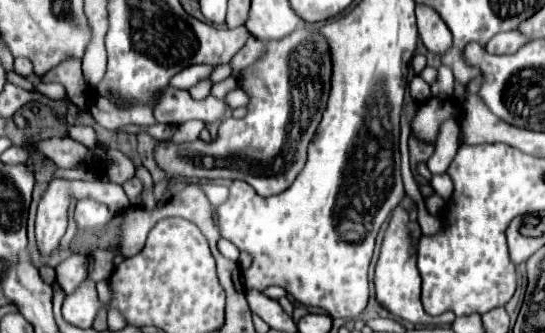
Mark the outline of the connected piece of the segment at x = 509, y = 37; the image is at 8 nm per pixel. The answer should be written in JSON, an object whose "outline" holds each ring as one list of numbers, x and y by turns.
{"outline":[[509,31,509,33,499,33,497,37,493,37,489,41,489,45,485,47,489,53,497,53,497,55,505,55,505,53,515,53,521,45,525,45,527,39,517,33,517,31]]}

